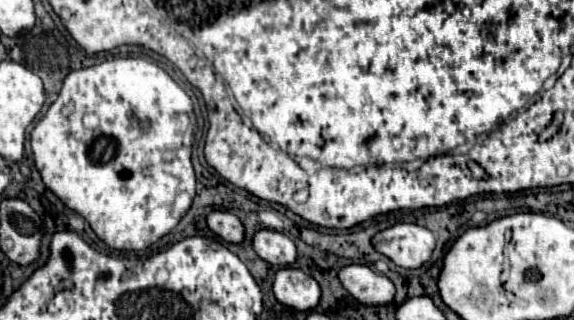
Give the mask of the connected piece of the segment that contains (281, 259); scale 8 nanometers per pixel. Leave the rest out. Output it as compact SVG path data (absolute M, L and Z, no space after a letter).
M265 228L255 232L253 250L261 260L265 260L273 266L281 266L281 268L293 264L295 256L297 256L295 244L289 236L275 232L275 230L265 230Z

